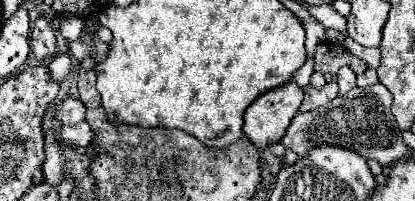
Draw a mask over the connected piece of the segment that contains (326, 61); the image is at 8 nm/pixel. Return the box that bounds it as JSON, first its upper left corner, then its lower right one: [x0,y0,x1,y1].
[315,42,367,74]

